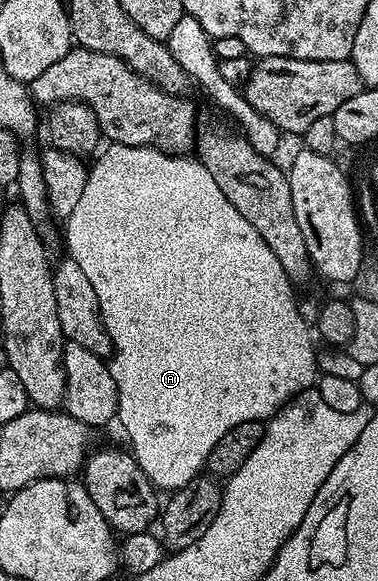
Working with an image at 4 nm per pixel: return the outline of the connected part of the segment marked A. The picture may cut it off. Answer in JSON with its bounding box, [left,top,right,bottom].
[65,144,317,492]

